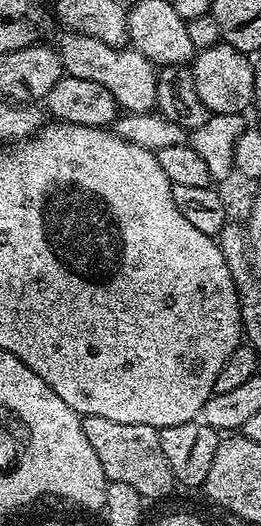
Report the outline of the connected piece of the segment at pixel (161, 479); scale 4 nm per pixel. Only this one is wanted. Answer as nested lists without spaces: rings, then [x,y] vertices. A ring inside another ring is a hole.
[[[88,415],[82,416],[82,421],[85,437],[93,453],[97,453],[97,461],[101,461],[101,469],[105,469],[108,481],[137,489],[137,493],[147,501],[163,499],[171,490],[176,490],[177,484],[169,469],[169,461],[165,461],[156,428],[149,425],[121,425],[121,421]]]

